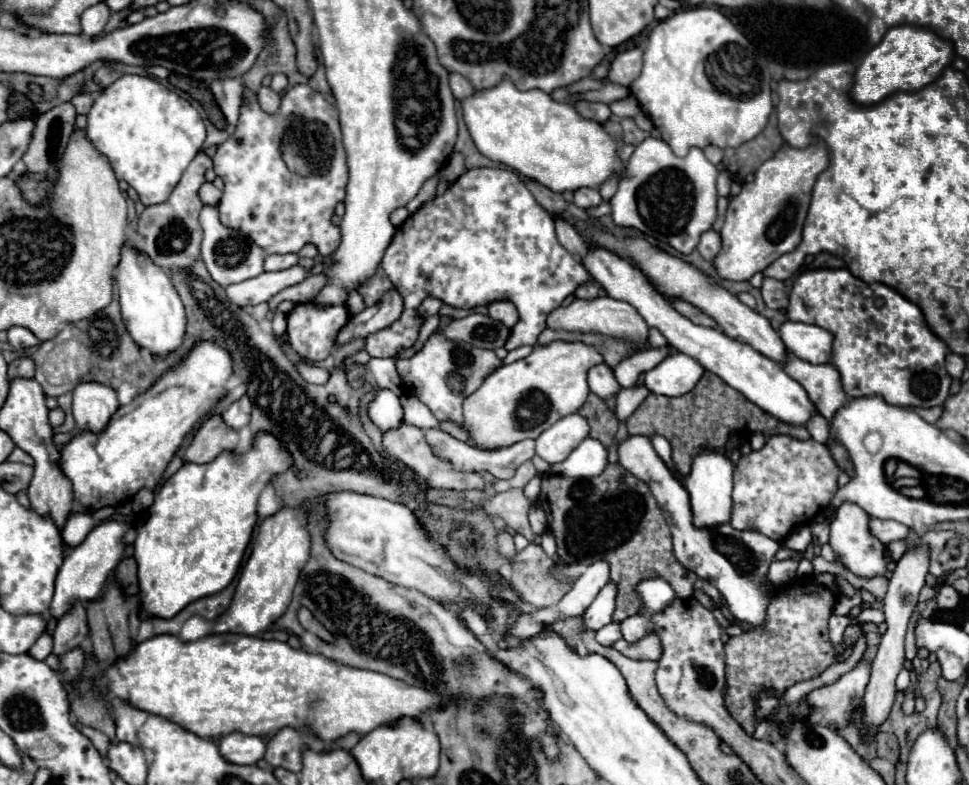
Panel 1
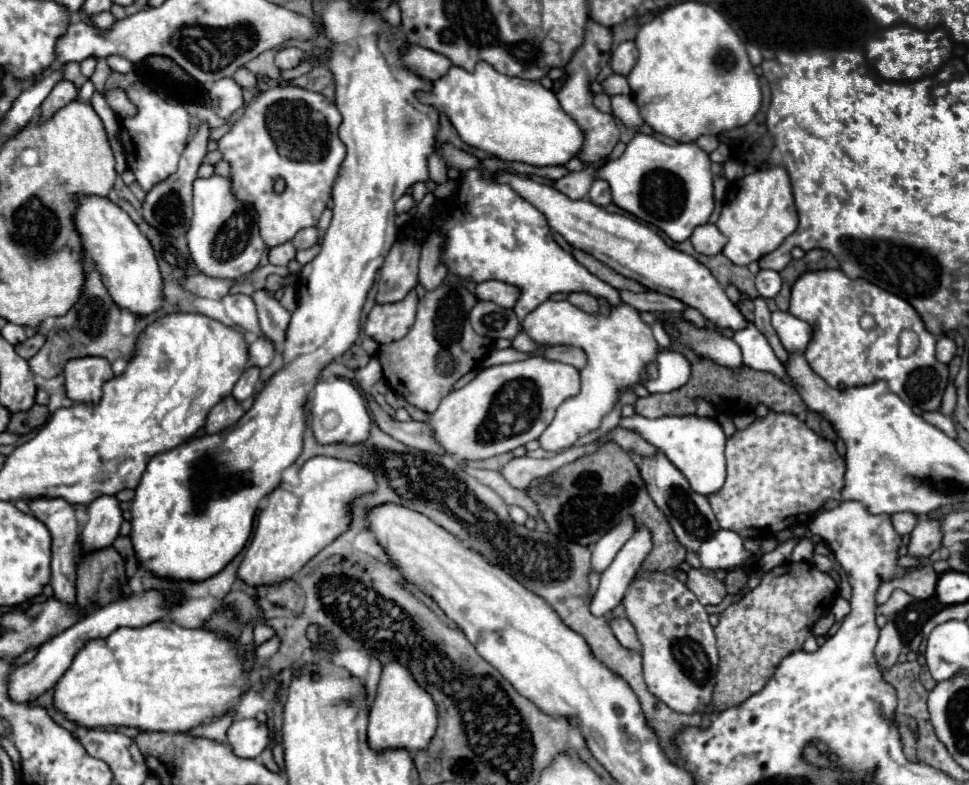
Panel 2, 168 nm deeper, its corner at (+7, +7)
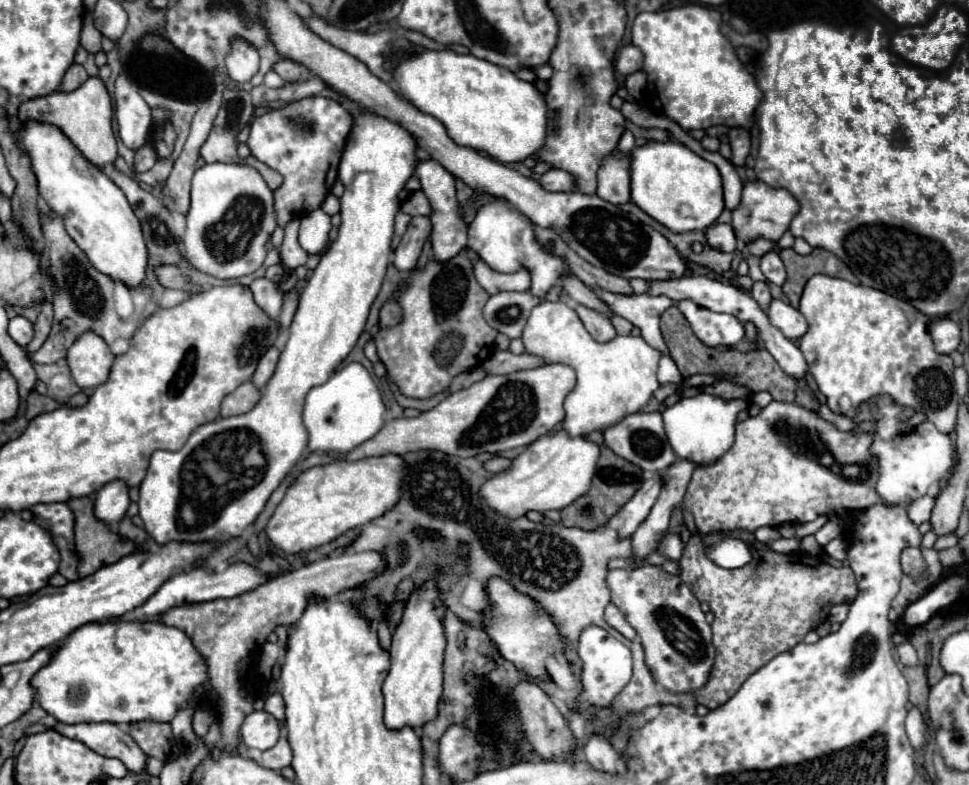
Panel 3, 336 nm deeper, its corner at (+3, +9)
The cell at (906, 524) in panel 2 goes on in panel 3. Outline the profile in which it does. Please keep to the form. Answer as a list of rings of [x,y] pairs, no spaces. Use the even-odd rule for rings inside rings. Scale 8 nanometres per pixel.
[[[925,494],[923,498],[915,500],[915,502],[907,508],[909,518],[911,518],[915,524],[923,524],[925,520],[931,518],[931,510],[933,510],[933,506],[935,506],[935,498],[929,496],[929,494]]]

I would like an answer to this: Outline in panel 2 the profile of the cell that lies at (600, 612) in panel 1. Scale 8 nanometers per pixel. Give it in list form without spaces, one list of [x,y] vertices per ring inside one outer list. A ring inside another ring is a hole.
[[[639,528],[617,552],[611,566],[601,574],[599,588],[589,604],[593,616],[609,614],[623,600],[627,586],[631,584],[635,572],[639,570],[639,564],[645,560],[649,550],[651,550],[651,534],[647,532],[647,528]]]

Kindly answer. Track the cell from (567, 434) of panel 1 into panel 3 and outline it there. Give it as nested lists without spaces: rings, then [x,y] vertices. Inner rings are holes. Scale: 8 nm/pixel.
[[[543,300],[539,306],[533,308],[527,320],[527,326],[523,330],[523,344],[527,354],[543,358],[545,364],[567,364],[575,370],[577,384],[565,398],[565,420],[563,420],[563,428],[571,436],[583,436],[583,434],[591,434],[595,430],[605,430],[609,426],[619,424],[625,416],[639,412],[649,402],[653,392],[659,388],[659,382],[657,382],[657,364],[661,358],[659,350],[651,348],[641,336],[631,336],[631,334],[615,336],[611,342],[605,342],[605,344],[595,342],[591,334],[585,330],[575,310],[563,302]]]

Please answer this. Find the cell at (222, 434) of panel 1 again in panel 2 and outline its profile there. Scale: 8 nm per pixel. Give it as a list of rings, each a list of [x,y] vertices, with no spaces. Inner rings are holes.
[[[231,396],[223,398],[217,406],[211,408],[205,422],[205,434],[217,434],[229,426],[233,426],[243,416],[243,408],[231,400]]]

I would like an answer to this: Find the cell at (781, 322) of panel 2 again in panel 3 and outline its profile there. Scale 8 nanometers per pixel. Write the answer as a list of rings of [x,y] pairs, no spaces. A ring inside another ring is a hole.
[[[771,300],[767,316],[787,338],[801,338],[807,332],[807,320],[803,314],[783,300]]]

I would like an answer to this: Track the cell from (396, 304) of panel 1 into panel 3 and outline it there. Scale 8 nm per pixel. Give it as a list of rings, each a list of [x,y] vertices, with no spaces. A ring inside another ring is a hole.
[[[425,216],[411,218],[407,232],[401,238],[399,248],[395,250],[393,264],[399,270],[413,270],[417,266],[419,254],[423,250],[425,240],[429,238],[429,234],[431,234],[431,220],[429,218],[425,218]]]

